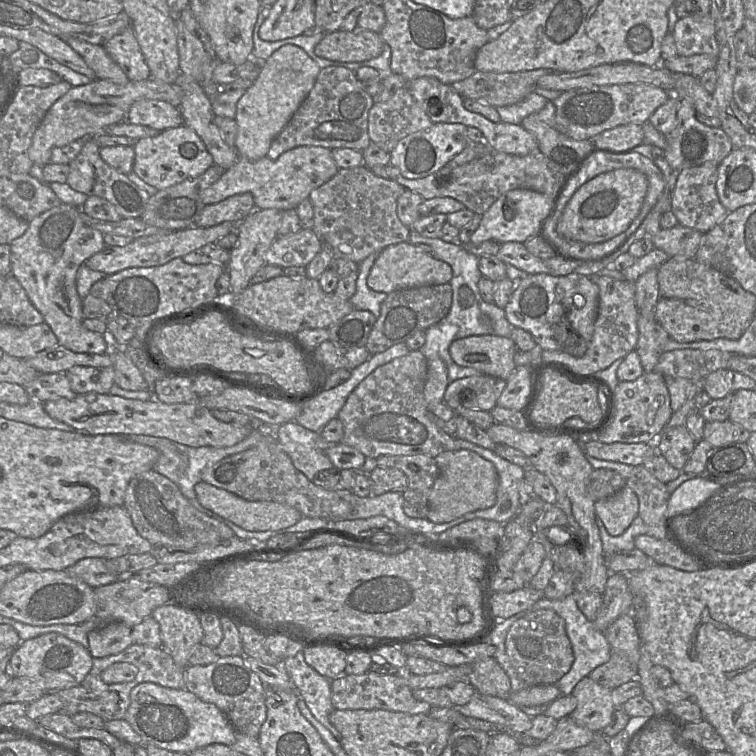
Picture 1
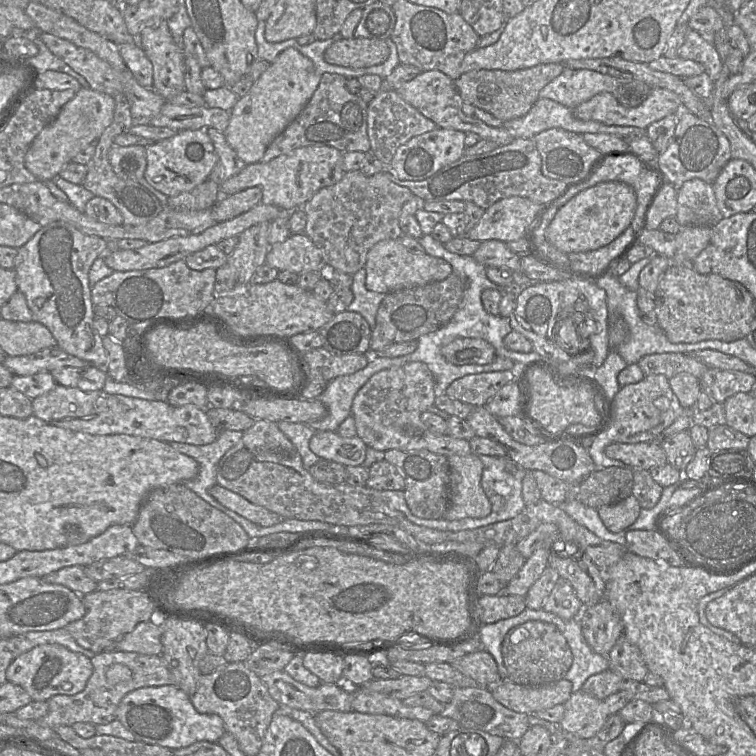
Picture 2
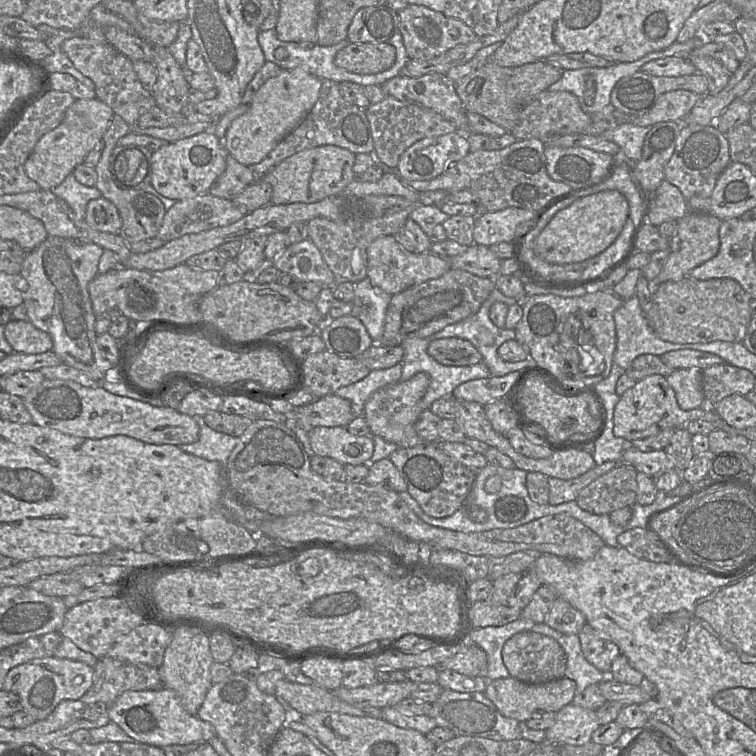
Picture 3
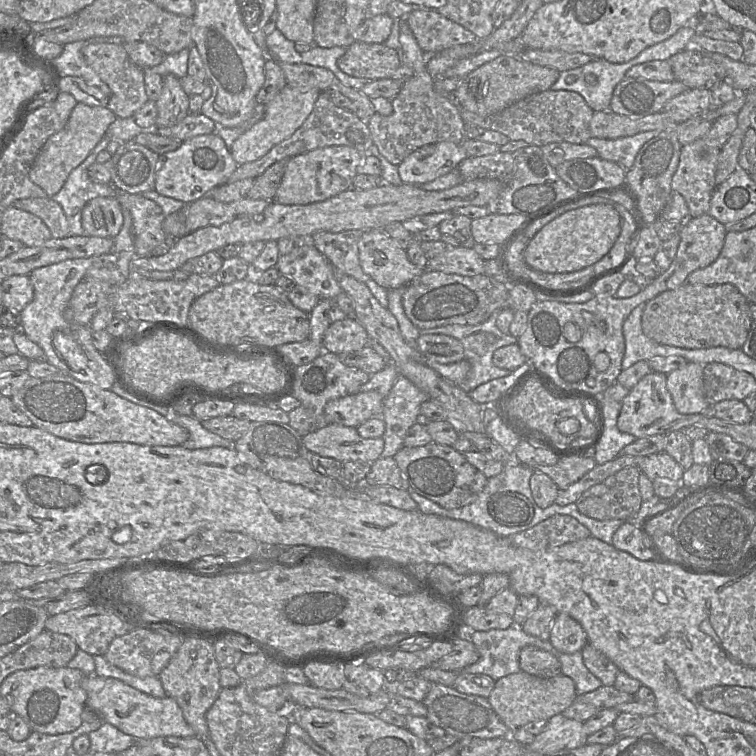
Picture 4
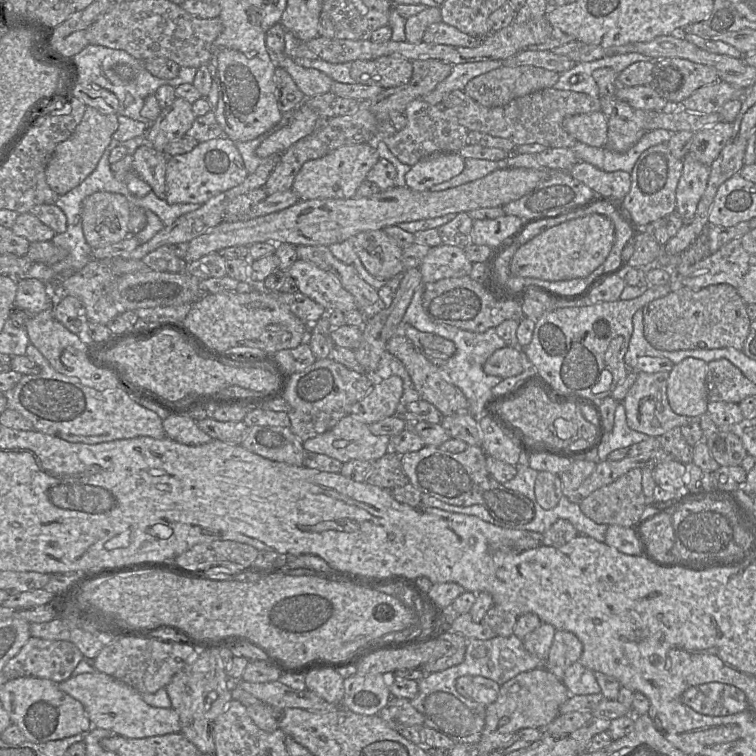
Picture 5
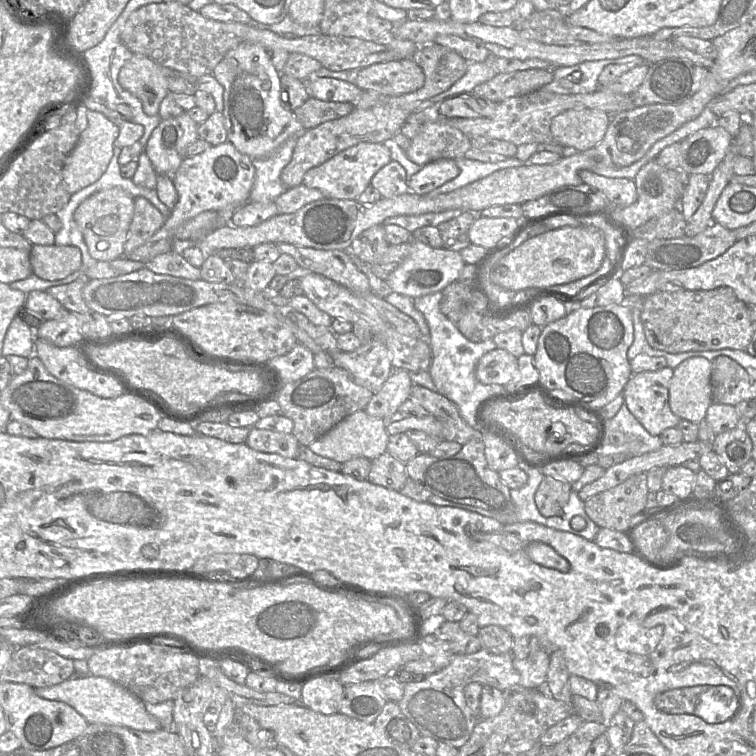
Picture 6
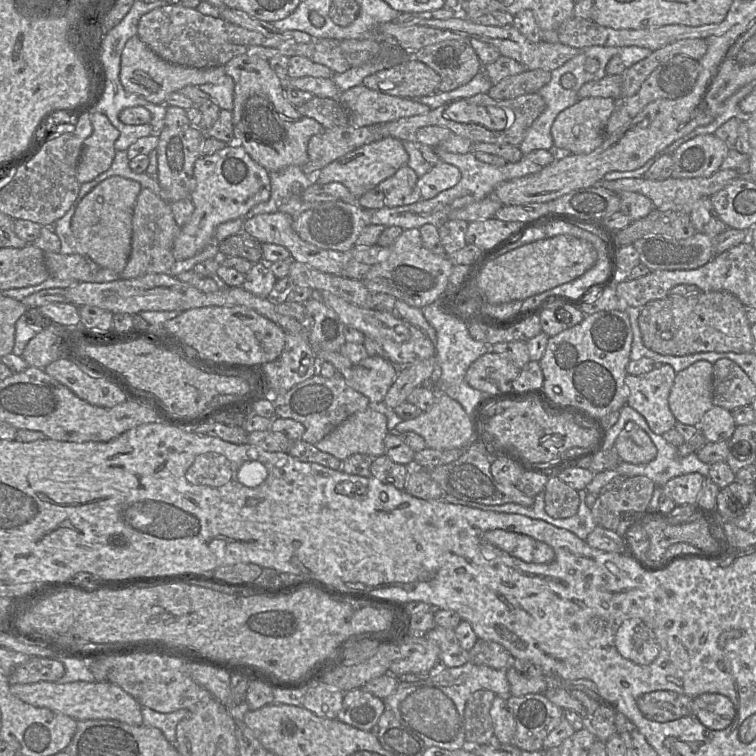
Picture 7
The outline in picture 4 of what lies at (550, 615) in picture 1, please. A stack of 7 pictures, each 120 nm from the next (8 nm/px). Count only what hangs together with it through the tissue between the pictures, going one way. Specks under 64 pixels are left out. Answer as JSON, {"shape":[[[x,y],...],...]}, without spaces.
{"shape":[[[526,646],[519,654],[520,670],[539,678],[550,678],[561,674],[561,663],[551,653],[535,646]]]}

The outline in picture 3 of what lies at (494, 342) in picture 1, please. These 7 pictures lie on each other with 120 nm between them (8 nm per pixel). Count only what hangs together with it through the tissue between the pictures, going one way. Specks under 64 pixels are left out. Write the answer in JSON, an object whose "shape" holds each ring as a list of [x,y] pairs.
{"shape":[[[457,337],[433,340],[427,352],[446,366],[469,366],[483,361],[482,355],[471,342]]]}

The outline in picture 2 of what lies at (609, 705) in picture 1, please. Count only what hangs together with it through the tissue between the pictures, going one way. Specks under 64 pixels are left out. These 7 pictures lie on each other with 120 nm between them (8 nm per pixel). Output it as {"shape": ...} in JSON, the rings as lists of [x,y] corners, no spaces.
{"shape":[[[582,689],[571,694],[564,703],[561,729],[579,738],[596,736],[605,724],[608,713],[603,700],[597,699]]]}

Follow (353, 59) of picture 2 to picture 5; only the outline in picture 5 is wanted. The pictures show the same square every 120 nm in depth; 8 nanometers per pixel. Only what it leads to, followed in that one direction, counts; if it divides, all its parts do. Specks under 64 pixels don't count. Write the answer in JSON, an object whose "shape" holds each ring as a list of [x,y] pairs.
{"shape":[[[401,55],[352,62],[350,75],[358,84],[377,85],[383,89],[407,84],[412,77],[412,61]]]}

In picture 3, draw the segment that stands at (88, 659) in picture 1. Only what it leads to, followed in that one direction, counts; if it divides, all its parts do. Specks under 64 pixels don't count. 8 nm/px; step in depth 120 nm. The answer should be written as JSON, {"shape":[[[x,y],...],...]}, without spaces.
{"shape":[[[56,656],[37,658],[11,668],[4,680],[3,690],[19,696],[22,710],[37,720],[45,719],[63,700],[78,700],[92,686],[94,668],[84,662]]]}

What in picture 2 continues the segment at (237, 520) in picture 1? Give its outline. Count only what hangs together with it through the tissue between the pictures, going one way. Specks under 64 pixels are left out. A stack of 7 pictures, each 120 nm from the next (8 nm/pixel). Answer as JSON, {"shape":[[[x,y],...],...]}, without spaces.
{"shape":[[[219,484],[209,489],[210,495],[226,508],[236,512],[247,520],[262,526],[269,527],[283,521],[282,516],[263,506],[251,503],[241,495],[222,487]]]}

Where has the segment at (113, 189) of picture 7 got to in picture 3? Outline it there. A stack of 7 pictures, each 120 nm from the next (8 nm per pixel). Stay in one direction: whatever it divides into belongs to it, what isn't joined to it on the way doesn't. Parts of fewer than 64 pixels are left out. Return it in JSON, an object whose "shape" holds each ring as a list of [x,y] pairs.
{"shape":[[[104,197],[87,203],[84,221],[92,229],[108,233],[119,233],[122,226],[116,206]]]}

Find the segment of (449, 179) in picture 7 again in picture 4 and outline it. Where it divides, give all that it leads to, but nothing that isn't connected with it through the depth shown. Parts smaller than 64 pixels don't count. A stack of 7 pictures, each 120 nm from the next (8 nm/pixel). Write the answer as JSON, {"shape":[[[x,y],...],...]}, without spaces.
{"shape":[[[445,141],[422,146],[398,165],[404,184],[420,186],[457,168],[468,156],[461,144]]]}

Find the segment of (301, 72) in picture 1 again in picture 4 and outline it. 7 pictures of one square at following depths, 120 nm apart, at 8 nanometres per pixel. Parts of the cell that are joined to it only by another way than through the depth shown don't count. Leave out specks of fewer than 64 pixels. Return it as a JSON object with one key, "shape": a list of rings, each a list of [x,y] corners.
{"shape":[[[286,86],[265,106],[264,117],[248,131],[239,136],[230,153],[238,165],[254,162],[265,156],[274,146],[291,137],[311,114],[321,93],[318,89],[299,91]]]}

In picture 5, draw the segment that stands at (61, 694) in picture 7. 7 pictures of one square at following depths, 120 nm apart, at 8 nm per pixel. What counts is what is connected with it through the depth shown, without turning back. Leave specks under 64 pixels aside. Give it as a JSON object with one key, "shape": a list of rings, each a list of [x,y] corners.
{"shape":[[[97,670],[93,673],[81,673],[60,682],[58,686],[81,702],[96,728],[106,729],[126,738],[147,738],[181,732],[179,715],[172,707],[148,705],[136,689],[108,674]]]}

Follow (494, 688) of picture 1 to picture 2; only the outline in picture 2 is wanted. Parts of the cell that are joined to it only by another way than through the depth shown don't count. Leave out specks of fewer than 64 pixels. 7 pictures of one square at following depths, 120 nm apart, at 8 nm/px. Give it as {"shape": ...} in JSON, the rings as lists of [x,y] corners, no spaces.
{"shape":[[[486,650],[468,653],[452,661],[450,665],[475,680],[477,687],[491,688],[503,680],[496,661]]]}

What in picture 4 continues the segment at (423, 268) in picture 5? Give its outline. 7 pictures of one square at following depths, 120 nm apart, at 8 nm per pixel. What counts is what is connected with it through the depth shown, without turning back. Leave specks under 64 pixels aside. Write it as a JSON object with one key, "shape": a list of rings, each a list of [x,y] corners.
{"shape":[[[457,247],[450,248],[429,259],[427,270],[463,276],[476,276],[484,274],[484,264],[485,260],[473,248]]]}

